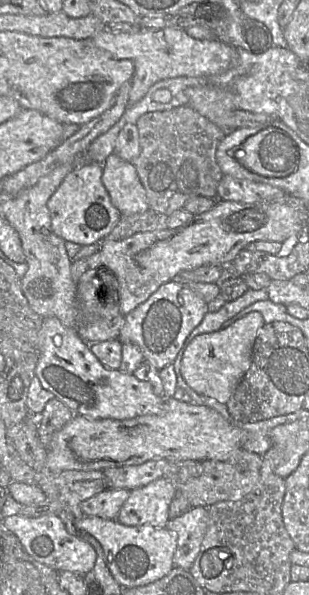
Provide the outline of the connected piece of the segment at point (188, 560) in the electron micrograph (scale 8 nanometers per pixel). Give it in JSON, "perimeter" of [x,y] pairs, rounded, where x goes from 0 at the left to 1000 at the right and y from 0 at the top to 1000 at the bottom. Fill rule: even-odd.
{"perimeter":[[[621,852],[592,866],[547,872],[537,887],[573,899],[560,948],[612,958],[634,941],[673,887],[676,861],[667,852]]]}

